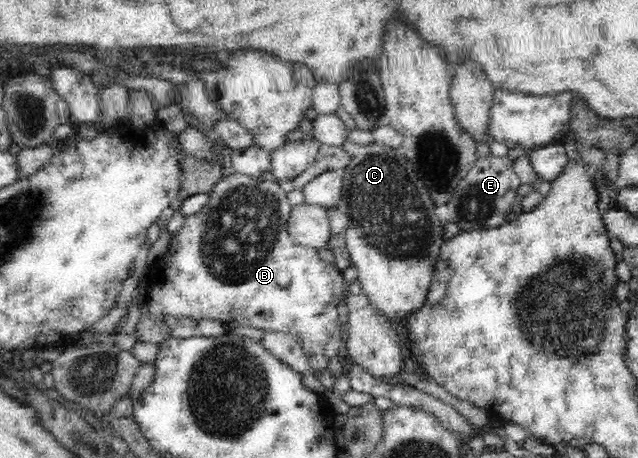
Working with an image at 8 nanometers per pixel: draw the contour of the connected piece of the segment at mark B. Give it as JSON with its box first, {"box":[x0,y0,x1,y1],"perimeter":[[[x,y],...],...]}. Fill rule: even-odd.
{"box":[149,168,344,378],"perimeter":[[[233,168],[231,175],[224,179],[219,179],[209,192],[209,198],[207,204],[201,207],[199,212],[194,215],[184,216],[183,226],[171,237],[170,244],[167,251],[160,258],[158,265],[161,266],[161,270],[158,278],[149,285],[149,310],[153,316],[175,316],[175,318],[181,318],[181,316],[191,316],[195,320],[229,320],[235,316],[235,321],[232,323],[241,326],[251,326],[251,328],[260,329],[264,332],[279,332],[289,334],[301,343],[304,348],[305,355],[310,359],[308,367],[315,371],[316,376],[319,378],[319,374],[322,370],[326,370],[330,359],[339,355],[339,350],[343,346],[343,338],[341,338],[341,326],[339,319],[339,302],[344,302],[343,297],[343,273],[332,264],[326,263],[317,250],[305,248],[301,245],[297,245],[293,241],[293,237],[289,235],[287,231],[287,222],[292,210],[292,203],[288,199],[289,190],[287,187],[277,183],[277,181],[257,180],[255,177],[243,175],[237,172]]]}

